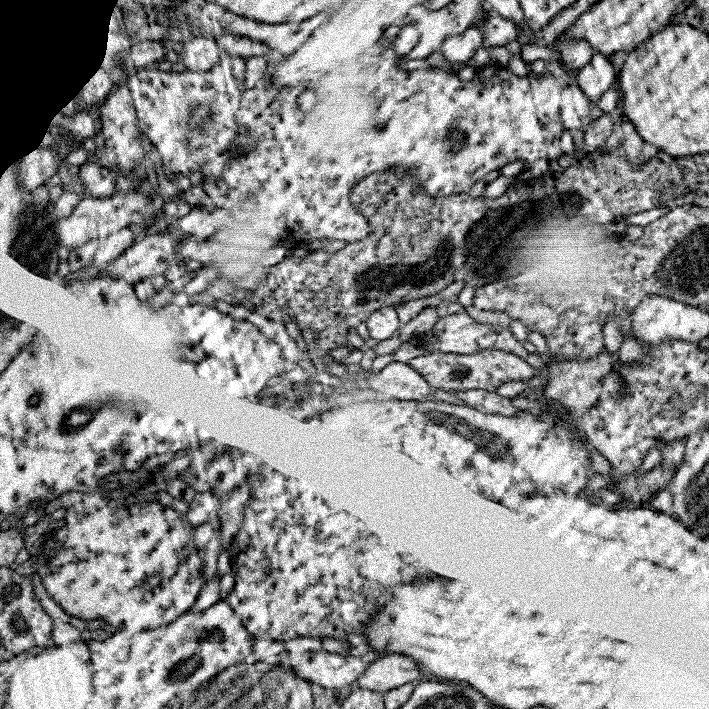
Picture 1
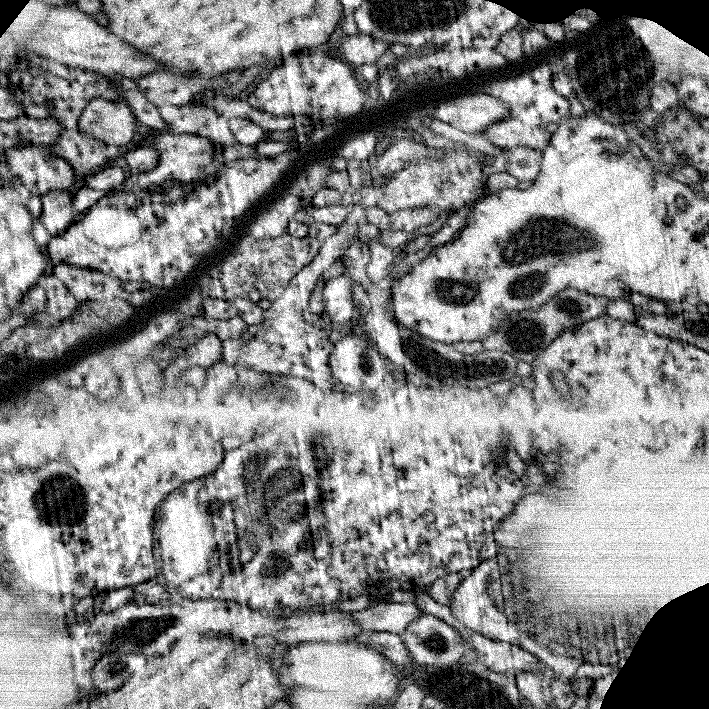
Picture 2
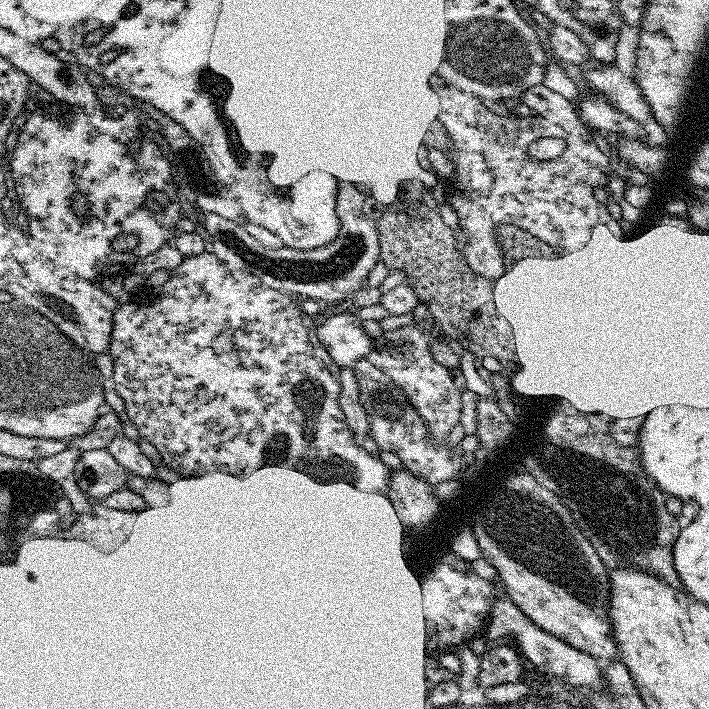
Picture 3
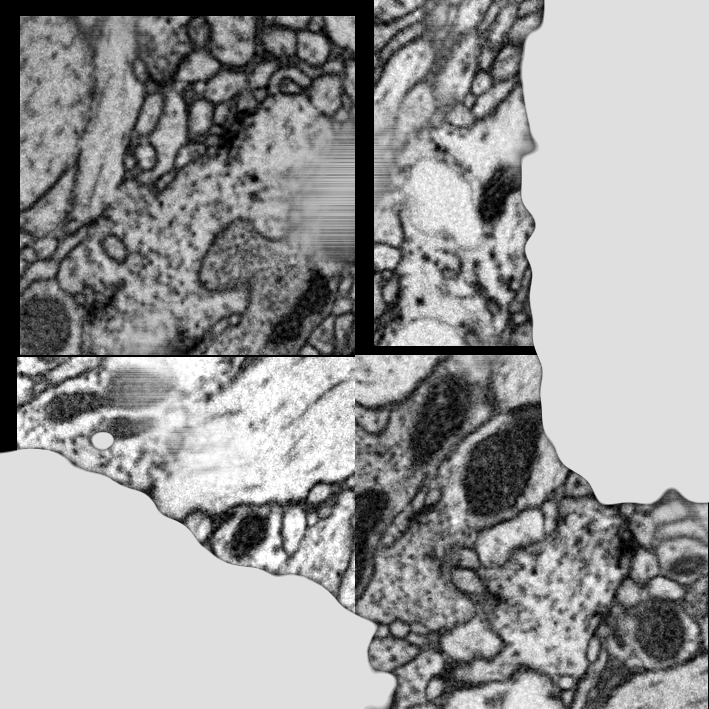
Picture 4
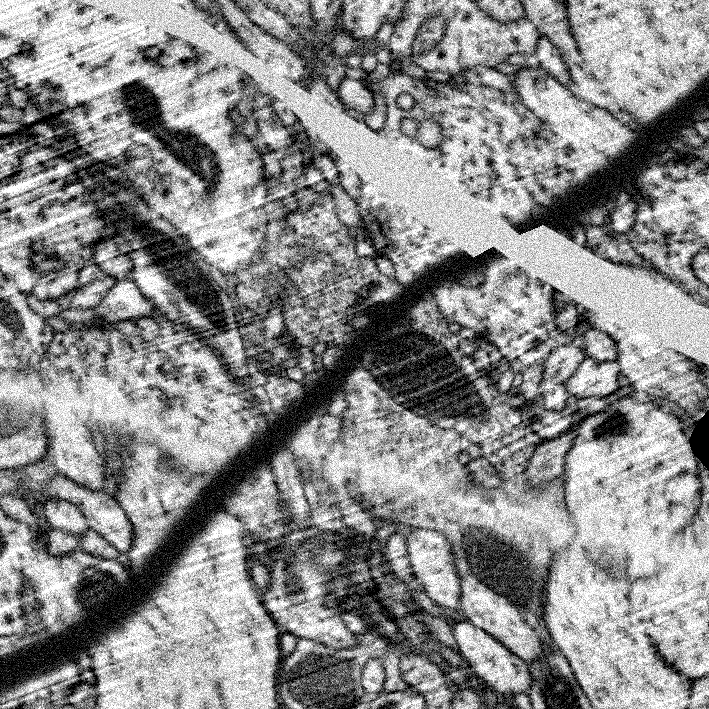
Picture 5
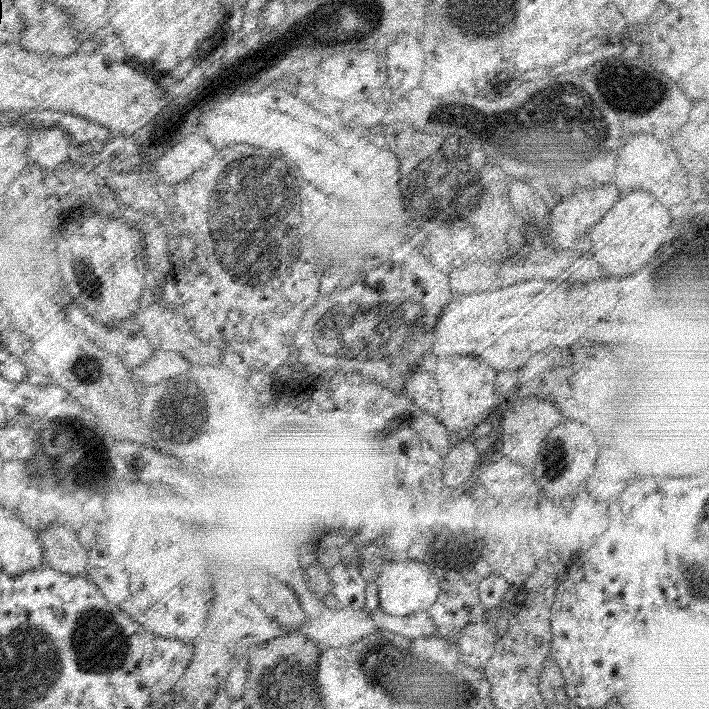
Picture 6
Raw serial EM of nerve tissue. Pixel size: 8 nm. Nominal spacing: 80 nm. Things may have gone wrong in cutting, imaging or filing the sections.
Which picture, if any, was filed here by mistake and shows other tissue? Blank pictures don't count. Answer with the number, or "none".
6

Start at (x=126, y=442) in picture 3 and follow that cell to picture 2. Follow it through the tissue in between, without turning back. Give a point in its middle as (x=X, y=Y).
(x=384, y=616)

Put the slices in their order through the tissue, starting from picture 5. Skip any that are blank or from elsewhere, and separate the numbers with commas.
5, 1, 4, 3, 2

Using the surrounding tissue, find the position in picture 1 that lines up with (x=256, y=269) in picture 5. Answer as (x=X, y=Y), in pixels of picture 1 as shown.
(x=273, y=353)

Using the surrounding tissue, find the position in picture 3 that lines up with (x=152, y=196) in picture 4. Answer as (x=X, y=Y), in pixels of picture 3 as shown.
(x=599, y=193)

